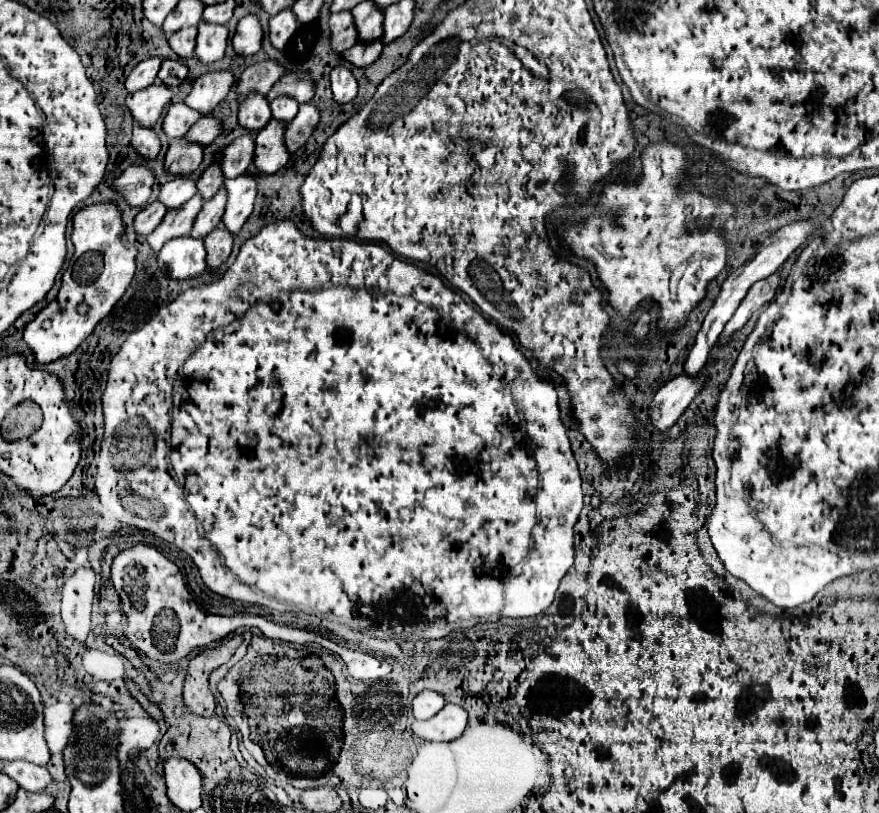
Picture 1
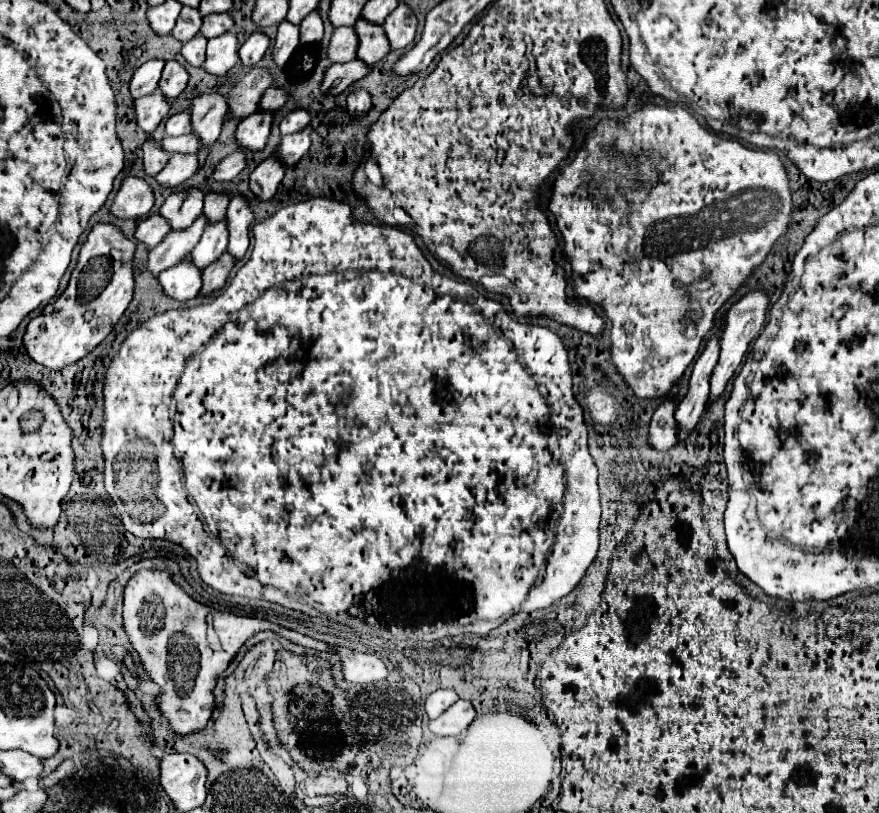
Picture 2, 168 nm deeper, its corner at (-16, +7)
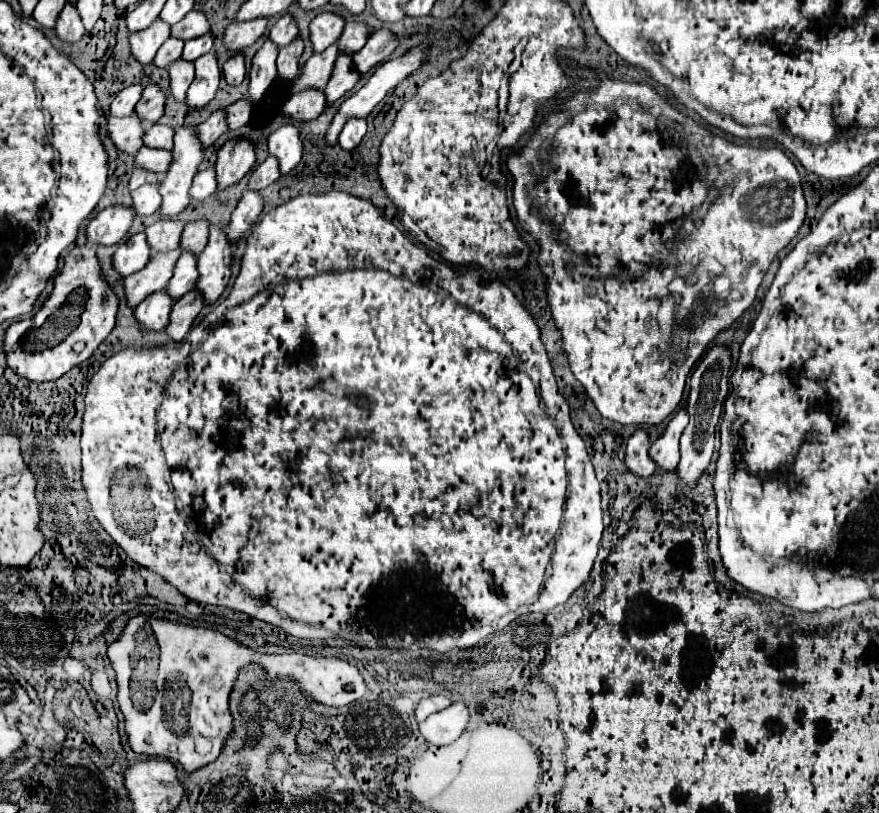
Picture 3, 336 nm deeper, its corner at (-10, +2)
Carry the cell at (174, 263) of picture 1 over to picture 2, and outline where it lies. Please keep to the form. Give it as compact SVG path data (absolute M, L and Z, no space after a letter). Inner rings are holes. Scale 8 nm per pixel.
M182 260L176 264L176 268L170 268L168 272L162 272L158 276L160 288L164 296L176 300L176 302L188 302L190 298L198 296L200 290L200 272L188 264L188 260Z

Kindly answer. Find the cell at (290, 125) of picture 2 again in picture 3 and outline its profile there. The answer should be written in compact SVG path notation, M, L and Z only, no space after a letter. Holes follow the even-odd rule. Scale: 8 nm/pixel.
M282 125L268 137L268 151L278 157L282 175L290 173L302 159L302 139L294 125Z

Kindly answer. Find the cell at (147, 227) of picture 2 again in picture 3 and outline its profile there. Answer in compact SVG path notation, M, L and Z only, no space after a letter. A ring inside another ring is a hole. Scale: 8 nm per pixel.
M136 233L122 243L114 253L114 267L122 277L140 271L150 261L150 245L146 245L146 233Z

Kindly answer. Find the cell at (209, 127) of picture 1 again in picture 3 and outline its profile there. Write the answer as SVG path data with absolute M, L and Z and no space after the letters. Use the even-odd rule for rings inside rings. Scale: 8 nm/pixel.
M142 147L136 153L136 165L156 171L156 173L166 173L166 169L170 167L170 157L172 153L168 149L146 149Z

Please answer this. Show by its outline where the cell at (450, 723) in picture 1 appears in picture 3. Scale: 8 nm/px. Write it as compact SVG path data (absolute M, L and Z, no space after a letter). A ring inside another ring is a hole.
M452 703L444 711L430 715L420 723L420 733L432 745L450 745L456 741L468 725L468 709L464 703Z

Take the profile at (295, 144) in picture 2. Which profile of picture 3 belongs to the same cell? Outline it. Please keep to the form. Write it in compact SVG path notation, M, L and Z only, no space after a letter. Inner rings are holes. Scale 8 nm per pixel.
M268 157L264 163L260 163L258 167L254 167L248 187L260 191L260 189L268 187L270 183L278 181L280 175L282 175L282 173L278 173L278 161L274 161L274 157Z

